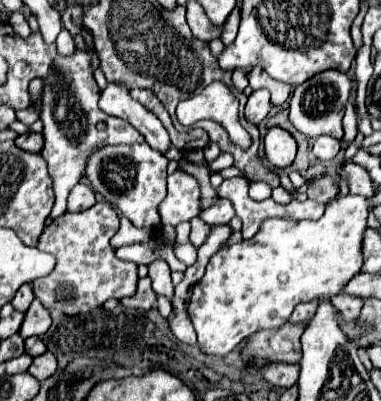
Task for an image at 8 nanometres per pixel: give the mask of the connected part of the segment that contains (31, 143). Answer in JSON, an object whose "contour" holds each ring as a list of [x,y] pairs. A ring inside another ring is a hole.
{"contour":[[[28,132],[16,138],[16,146],[26,152],[40,152],[44,148],[44,136],[36,132]]]}

